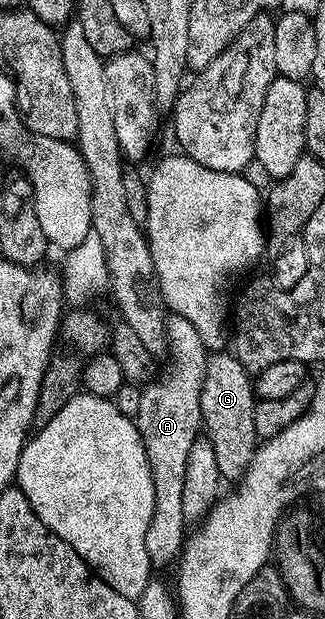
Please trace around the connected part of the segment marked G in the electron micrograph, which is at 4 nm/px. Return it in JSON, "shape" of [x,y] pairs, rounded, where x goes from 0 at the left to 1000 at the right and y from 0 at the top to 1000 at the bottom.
{"shape":[[[649,570],[634,582],[622,632],[609,638],[628,695],[652,717],[652,730],[665,730],[665,756],[677,756],[698,780],[729,780],[754,769],[769,745],[782,742],[782,729],[800,719],[782,670],[788,638],[772,606],[757,603],[745,585],[717,570]]]}

